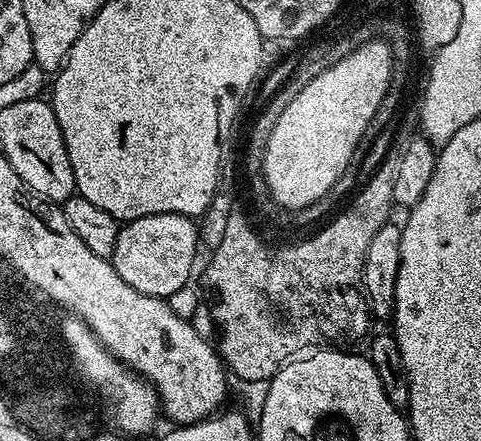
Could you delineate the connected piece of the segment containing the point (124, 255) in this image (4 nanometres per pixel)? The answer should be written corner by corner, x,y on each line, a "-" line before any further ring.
178,213
147,215
143,219
124,222
118,228
115,251
111,258
115,271
119,271
119,279
123,279
123,283
131,283
131,287
135,287
135,291
143,291
143,295
166,299
179,291
179,287
190,284
193,260
197,257
197,229
193,225
196,225
194,218

